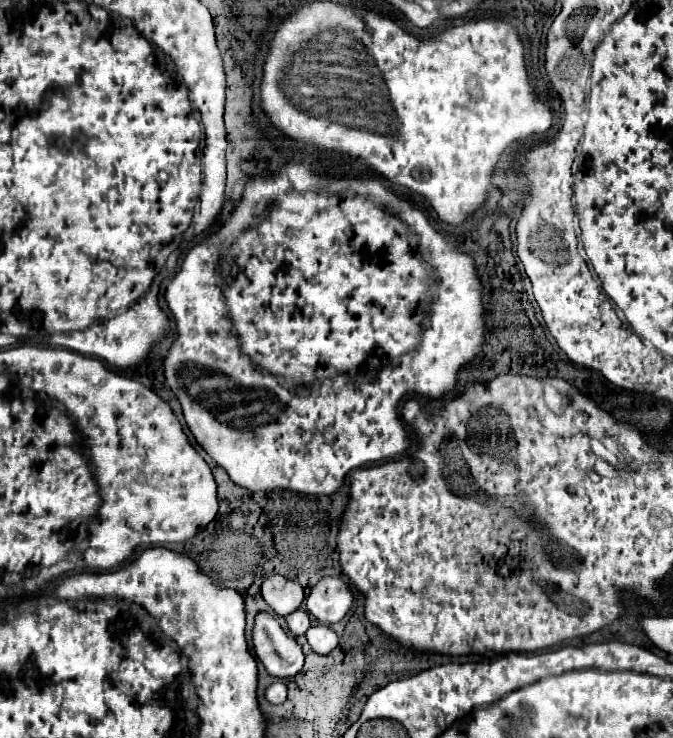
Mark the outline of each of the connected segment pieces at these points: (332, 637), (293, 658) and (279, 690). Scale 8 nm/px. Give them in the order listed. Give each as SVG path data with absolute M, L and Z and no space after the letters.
M326 625L310 627L306 637L308 637L308 643L312 645L312 649L320 655L328 655L332 649L338 647L338 635Z
M260 611L254 619L252 647L266 671L274 677L294 677L304 665L300 643L288 635L274 615Z
M272 683L268 689L266 689L266 699L268 699L268 703L272 703L272 705L280 705L280 703L284 703L286 701L286 685L284 683Z

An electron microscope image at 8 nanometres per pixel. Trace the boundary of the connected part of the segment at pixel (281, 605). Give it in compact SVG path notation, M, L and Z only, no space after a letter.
M270 575L262 583L262 597L274 609L276 615L286 617L302 605L304 589L284 575Z

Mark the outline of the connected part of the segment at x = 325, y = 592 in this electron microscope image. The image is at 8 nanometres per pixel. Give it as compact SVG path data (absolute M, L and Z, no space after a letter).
M322 577L308 595L308 611L322 623L338 623L352 607L354 595L342 577Z

